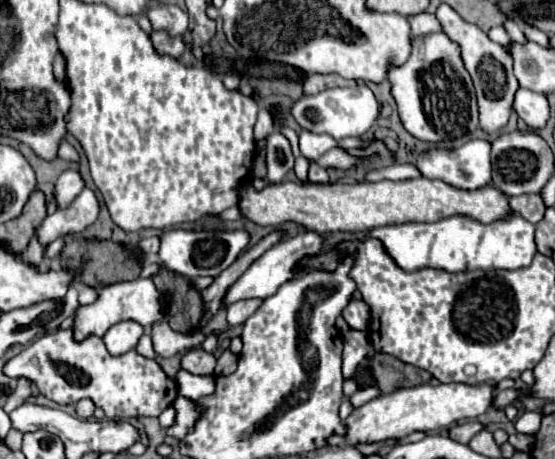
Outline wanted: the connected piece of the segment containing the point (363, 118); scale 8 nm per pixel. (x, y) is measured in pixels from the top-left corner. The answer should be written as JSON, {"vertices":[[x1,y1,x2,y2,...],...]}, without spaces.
{"vertices":[[354,85,344,89,336,87,326,89,318,95,302,95,292,105,292,117,302,129,308,129,312,133,328,133,338,141,344,137,362,137,366,131,372,129,378,119,378,101,366,85]]}

